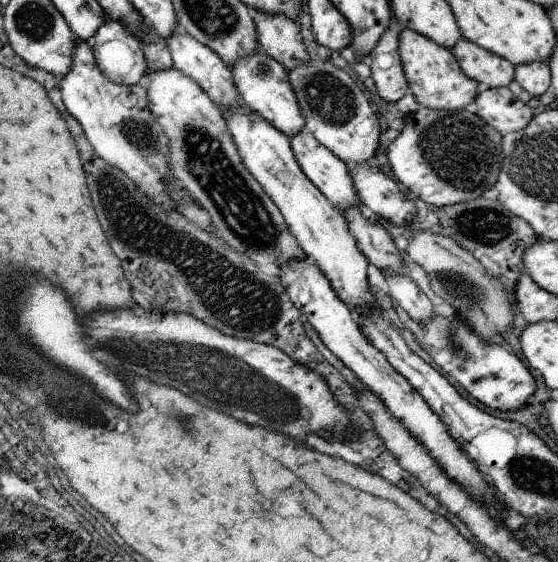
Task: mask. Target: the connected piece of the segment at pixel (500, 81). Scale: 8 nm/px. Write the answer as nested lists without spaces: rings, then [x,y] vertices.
[[[463,37],[450,50],[463,73],[478,83],[487,83],[490,88],[501,88],[507,87],[514,80],[515,67],[511,61]]]

